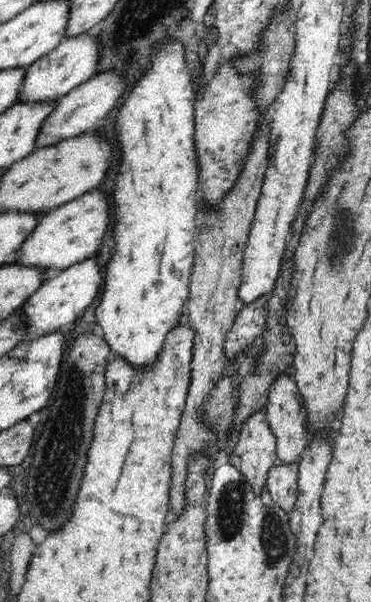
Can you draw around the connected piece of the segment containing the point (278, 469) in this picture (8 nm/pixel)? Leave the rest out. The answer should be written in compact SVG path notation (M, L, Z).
M298 463L276 464L267 476L266 491L279 509L288 514L295 509L298 496L297 467Z

